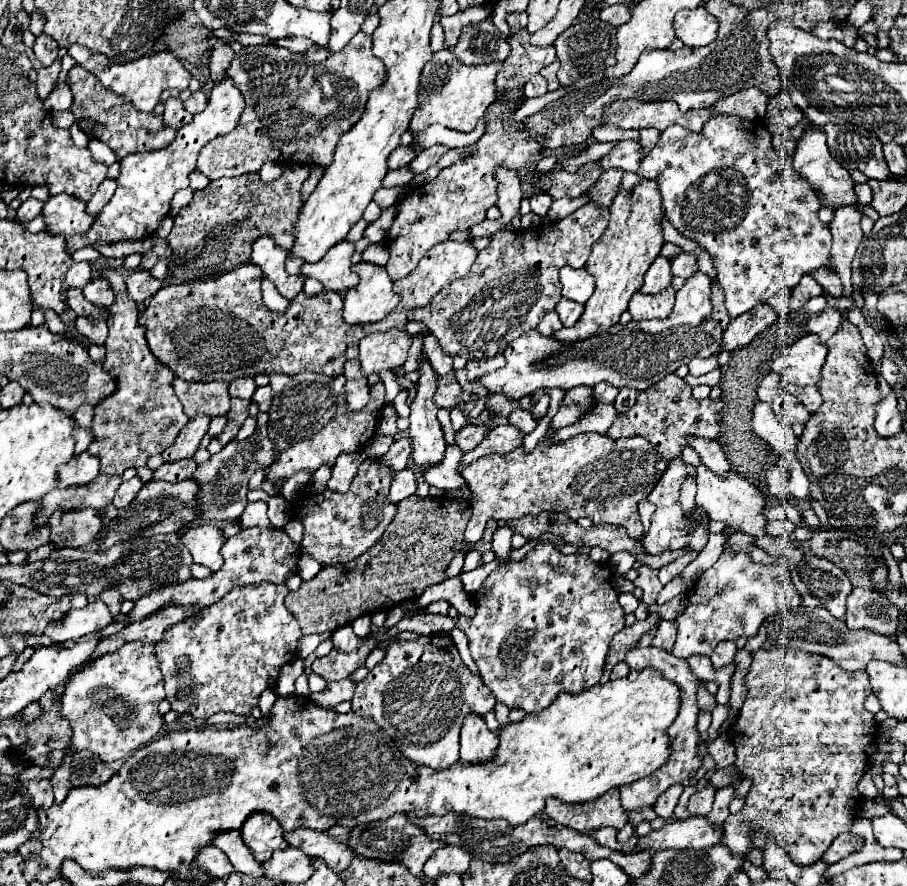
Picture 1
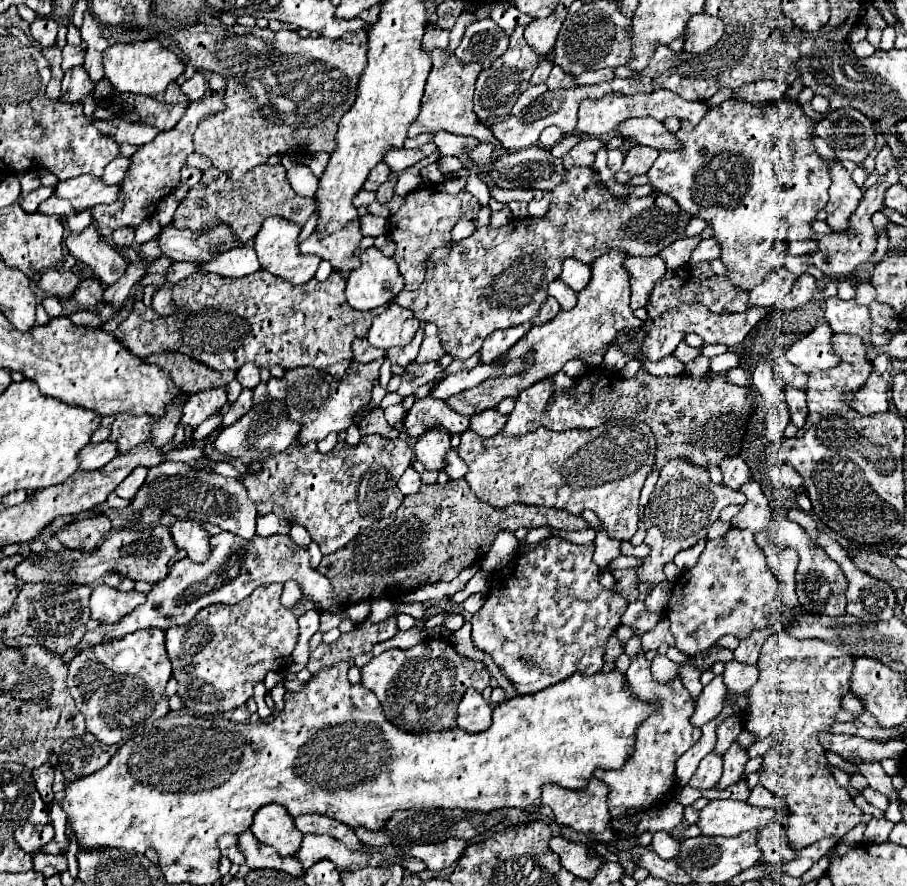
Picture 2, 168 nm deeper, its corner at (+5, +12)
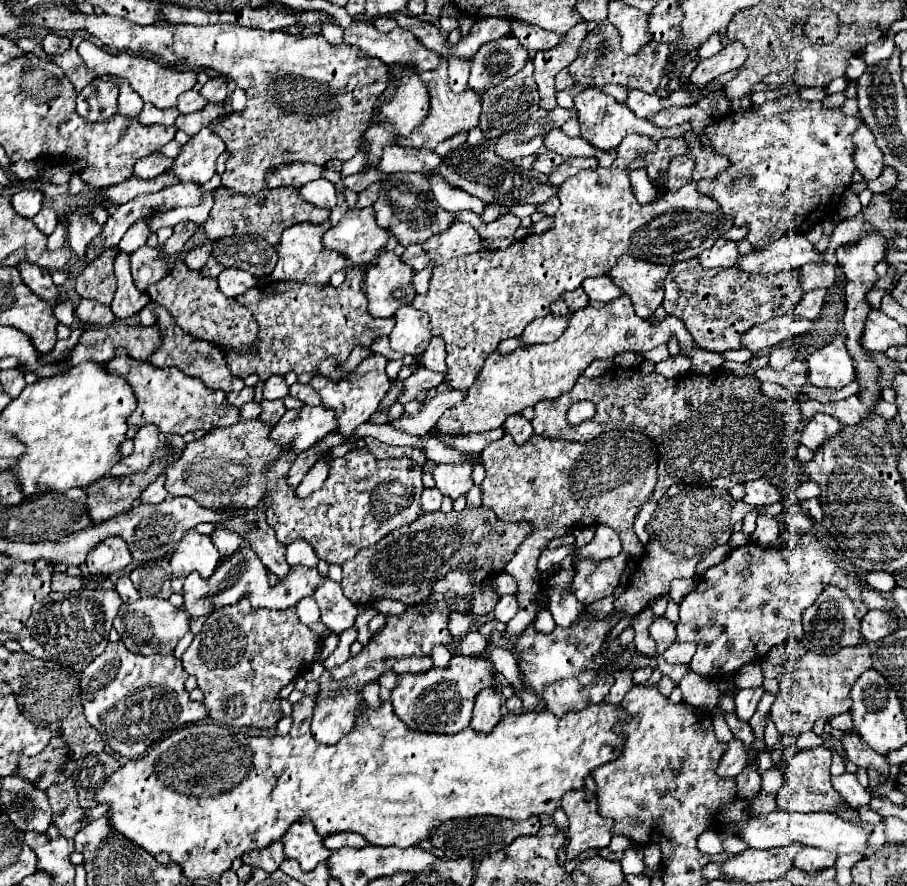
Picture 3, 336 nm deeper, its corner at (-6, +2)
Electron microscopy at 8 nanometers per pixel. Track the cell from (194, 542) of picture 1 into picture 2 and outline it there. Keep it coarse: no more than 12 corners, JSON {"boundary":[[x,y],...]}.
{"boundary":[[176,520],[172,538],[192,562],[206,562],[210,534],[192,520]]}

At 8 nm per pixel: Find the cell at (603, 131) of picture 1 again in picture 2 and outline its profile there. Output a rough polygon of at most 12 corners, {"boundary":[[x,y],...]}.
{"boundary":[[630,118],[618,134],[636,144],[676,150],[676,138],[654,118]]}

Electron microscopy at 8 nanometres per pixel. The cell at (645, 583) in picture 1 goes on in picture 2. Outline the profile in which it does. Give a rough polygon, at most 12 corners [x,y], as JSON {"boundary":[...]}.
{"boundary":[[672,458],[644,510],[638,570],[614,572],[626,601],[636,582],[706,538],[718,512],[744,496],[706,468]]}

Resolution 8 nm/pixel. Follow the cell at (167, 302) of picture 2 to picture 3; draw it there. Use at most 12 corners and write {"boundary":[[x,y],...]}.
{"boundary":[[181,256],[147,288],[185,334],[245,352],[259,324]]}

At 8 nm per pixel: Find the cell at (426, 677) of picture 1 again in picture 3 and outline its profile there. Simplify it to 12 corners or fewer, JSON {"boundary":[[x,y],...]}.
{"boundary":[[489,660],[399,674],[391,692],[411,730],[457,734],[495,686]]}

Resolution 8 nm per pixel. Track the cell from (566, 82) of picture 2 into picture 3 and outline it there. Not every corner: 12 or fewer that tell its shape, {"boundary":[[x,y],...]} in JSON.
{"boundary":[[597,88],[575,96],[579,136],[615,150],[629,134],[677,138],[689,124],[657,128]]}

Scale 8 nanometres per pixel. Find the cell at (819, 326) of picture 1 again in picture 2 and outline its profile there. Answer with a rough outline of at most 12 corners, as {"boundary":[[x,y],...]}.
{"boundary":[[826,300],[824,316],[834,332],[871,343],[868,306]]}

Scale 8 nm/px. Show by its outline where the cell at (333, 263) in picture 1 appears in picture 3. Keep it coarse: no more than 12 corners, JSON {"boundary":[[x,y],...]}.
{"boundary":[[373,208],[349,210],[323,240],[355,266],[373,264],[389,232]]}

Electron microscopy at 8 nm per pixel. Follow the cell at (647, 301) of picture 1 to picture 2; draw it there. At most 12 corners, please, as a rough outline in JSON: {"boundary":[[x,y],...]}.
{"boundary":[[626,258],[630,308],[644,308],[664,278],[660,258]]}

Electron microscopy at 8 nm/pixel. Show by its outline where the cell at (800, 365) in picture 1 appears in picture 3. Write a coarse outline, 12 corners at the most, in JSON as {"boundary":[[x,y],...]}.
{"boundary":[[843,338],[809,356],[809,382],[843,388],[855,380]]}

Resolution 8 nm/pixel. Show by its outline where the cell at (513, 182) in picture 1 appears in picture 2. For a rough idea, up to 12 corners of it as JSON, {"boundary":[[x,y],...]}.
{"boundary":[[432,52],[420,116],[408,136],[446,130],[504,148],[478,126],[472,96],[482,72]]}

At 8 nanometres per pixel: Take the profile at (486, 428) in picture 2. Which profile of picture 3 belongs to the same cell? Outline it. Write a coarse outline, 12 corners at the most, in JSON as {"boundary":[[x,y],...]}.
{"boundary":[[521,414],[509,416],[503,428],[517,444],[533,436],[531,422]]}

